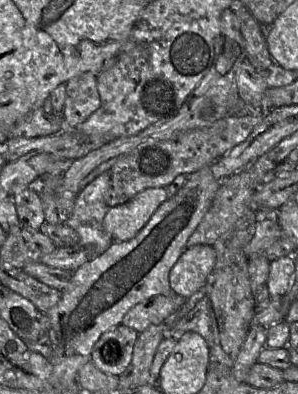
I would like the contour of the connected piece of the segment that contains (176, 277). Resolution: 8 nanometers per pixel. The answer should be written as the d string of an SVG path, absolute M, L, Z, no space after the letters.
M199 244L187 248L169 273L172 291L185 299L191 297L205 283L216 262L212 245Z

